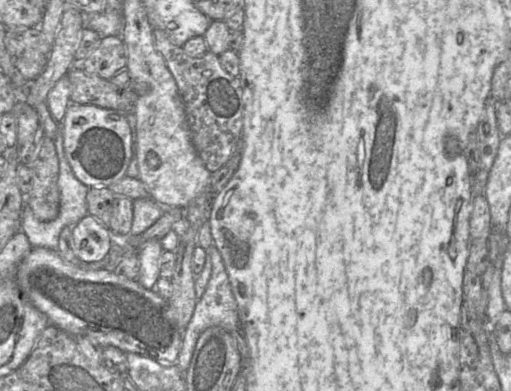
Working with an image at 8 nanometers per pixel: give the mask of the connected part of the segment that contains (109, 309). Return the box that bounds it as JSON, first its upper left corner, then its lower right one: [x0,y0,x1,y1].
[16,247,185,367]

